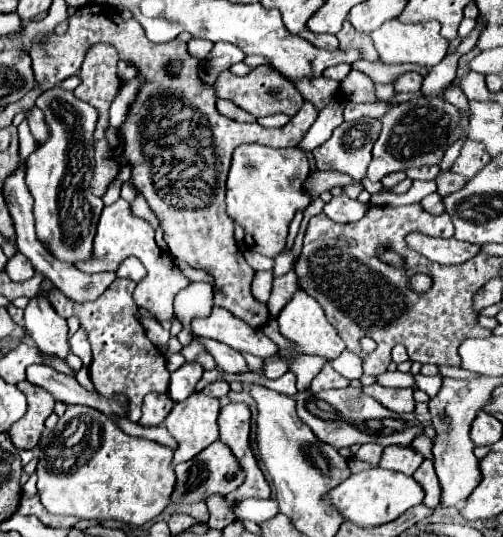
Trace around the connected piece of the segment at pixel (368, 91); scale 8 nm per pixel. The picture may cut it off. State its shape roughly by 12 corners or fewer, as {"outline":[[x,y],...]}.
{"outline":[[350,71],[340,91],[354,103],[374,103],[376,85],[362,71]]}

